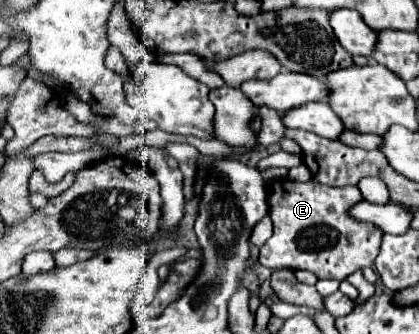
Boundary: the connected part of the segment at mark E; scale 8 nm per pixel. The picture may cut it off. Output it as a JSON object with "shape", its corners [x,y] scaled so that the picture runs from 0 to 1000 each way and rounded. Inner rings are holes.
{"shape":[[[659,536],[635,548],[654,704],[621,746],[621,787],[644,805],[730,805],[759,835],[821,841],[835,817],[888,799],[902,769],[912,692],[888,668],[835,650],[835,626],[869,602],[854,560],[783,560],[740,536],[730,548]]]}

